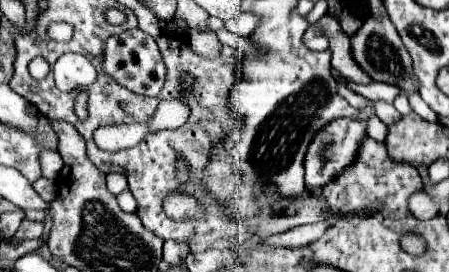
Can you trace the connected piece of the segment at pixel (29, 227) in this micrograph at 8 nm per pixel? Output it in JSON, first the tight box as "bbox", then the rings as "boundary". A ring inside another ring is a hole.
{"bbox":[17,220,43,240],"boundary":[[[23,220],[17,232],[19,240],[27,240],[27,238],[41,238],[43,236],[43,222],[29,222]]]}

